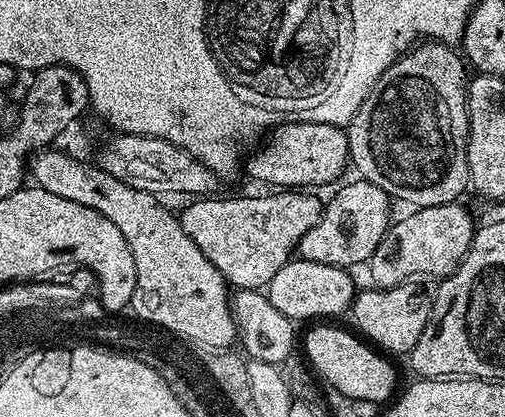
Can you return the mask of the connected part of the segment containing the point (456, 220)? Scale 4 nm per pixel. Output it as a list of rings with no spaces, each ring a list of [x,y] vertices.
[[[458,202],[446,203],[440,207],[420,207],[412,210],[412,215],[399,219],[388,226],[381,245],[371,254],[369,268],[371,279],[376,288],[400,287],[402,283],[418,280],[418,275],[439,275],[446,277],[459,268],[459,262],[465,257],[469,245],[473,241],[477,230],[477,223],[471,220],[471,215],[465,208],[459,207]]]

